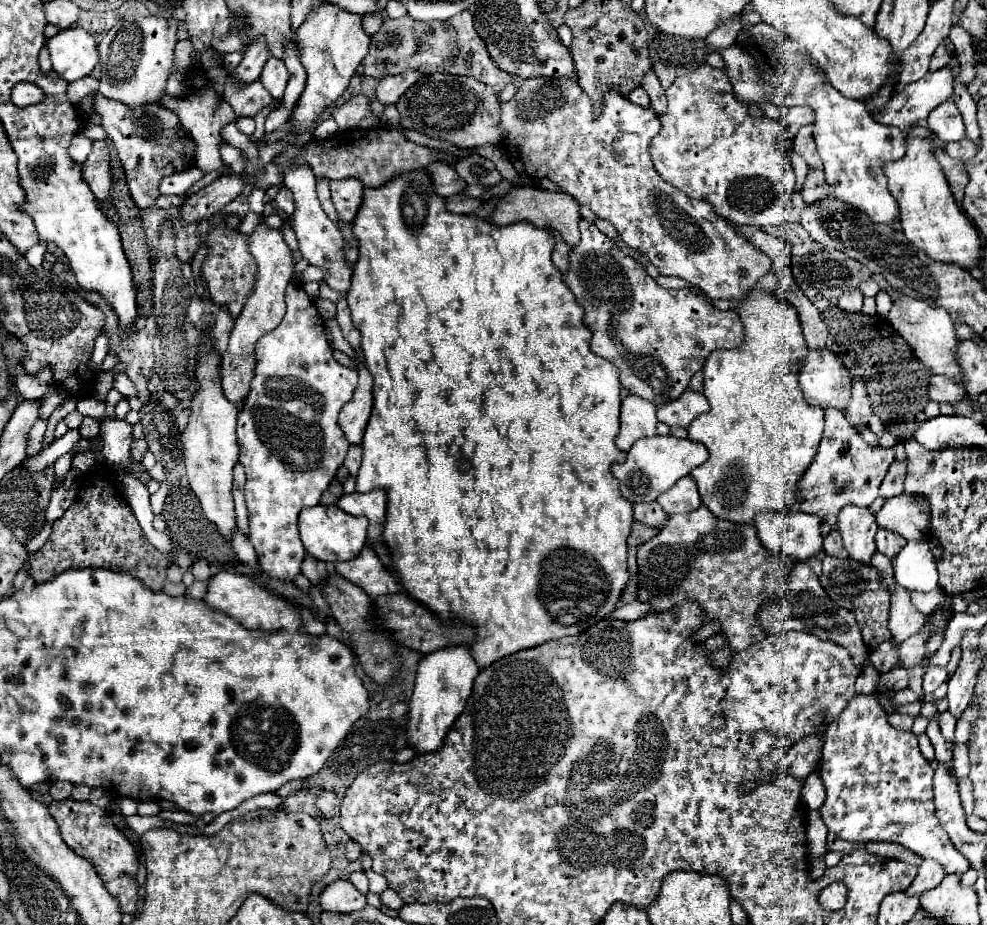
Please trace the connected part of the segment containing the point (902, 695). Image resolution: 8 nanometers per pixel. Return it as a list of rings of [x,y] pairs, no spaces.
[[[906,688],[906,690],[900,690],[898,694],[894,694],[894,698],[892,698],[892,702],[894,704],[902,704],[902,702],[922,702],[922,696],[918,696],[918,694],[914,694],[910,688]]]

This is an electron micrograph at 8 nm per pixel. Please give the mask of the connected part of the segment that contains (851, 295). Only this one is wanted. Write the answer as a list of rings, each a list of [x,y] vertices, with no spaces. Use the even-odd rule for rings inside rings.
[[[856,288],[856,290],[846,292],[846,294],[840,296],[838,308],[846,310],[846,312],[860,312],[862,310],[862,300],[864,300],[864,294]]]

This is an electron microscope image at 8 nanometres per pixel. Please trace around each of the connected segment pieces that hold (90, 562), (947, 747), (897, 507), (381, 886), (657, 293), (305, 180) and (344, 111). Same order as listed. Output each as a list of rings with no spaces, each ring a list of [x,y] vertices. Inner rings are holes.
[[[98,466],[90,476],[86,474],[82,478],[82,486],[78,490],[78,500],[74,502],[74,506],[70,510],[66,510],[66,514],[54,522],[52,526],[52,534],[48,538],[48,542],[42,546],[40,552],[30,556],[30,576],[36,582],[48,582],[52,580],[56,574],[70,570],[70,568],[104,568],[104,570],[114,570],[114,572],[126,572],[132,574],[134,578],[142,580],[148,588],[152,588],[154,592],[164,588],[166,582],[166,568],[170,566],[168,556],[164,556],[162,552],[158,552],[142,534],[142,528],[138,524],[138,520],[134,518],[128,502],[124,500],[118,484],[116,484],[116,474],[106,468],[106,466]]]
[[[932,718],[932,720],[928,722],[926,734],[928,734],[928,738],[930,738],[930,742],[932,742],[934,750],[936,750],[936,760],[938,760],[940,764],[946,764],[950,772],[954,774],[954,766],[952,766],[952,748],[954,748],[954,744],[944,740],[944,736],[942,736],[942,732],[940,732],[940,726],[938,726],[938,718]]]
[[[900,494],[888,498],[876,514],[880,528],[898,532],[906,540],[928,540],[928,504],[922,496]]]
[[[364,870],[364,872],[366,872],[366,876],[368,876],[368,880],[370,880],[370,892],[382,894],[382,892],[388,888],[386,878],[384,878],[382,874],[376,874],[374,870]]]
[[[582,218],[578,228],[580,242],[570,250],[568,270],[562,278],[576,296],[576,302],[584,308],[584,324],[592,332],[592,350],[620,370],[620,382],[630,394],[646,398],[656,406],[674,400],[688,388],[690,378],[702,370],[710,352],[718,348],[736,348],[738,342],[744,340],[742,322],[734,310],[716,310],[706,298],[688,288],[666,290],[658,286],[634,258],[616,248],[592,222]]]
[[[288,168],[284,176],[284,186],[292,190],[296,212],[292,214],[292,228],[298,238],[298,250],[308,264],[322,268],[326,276],[322,278],[330,288],[338,292],[348,292],[350,280],[352,280],[352,266],[344,258],[344,238],[340,228],[322,212],[322,206],[318,204],[316,196],[316,176],[310,172],[310,168]]]
[[[360,94],[332,112],[332,118],[342,130],[370,130],[380,124],[380,118],[370,110],[370,98]]]

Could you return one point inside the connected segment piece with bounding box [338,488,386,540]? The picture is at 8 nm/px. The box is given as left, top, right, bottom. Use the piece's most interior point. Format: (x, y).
(372, 504)

